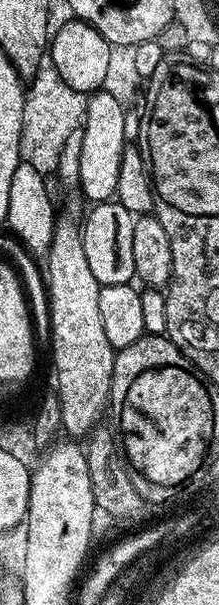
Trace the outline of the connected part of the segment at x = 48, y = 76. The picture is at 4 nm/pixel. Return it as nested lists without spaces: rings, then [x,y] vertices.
[[[49,51],[39,58],[39,66],[26,87],[23,126],[20,129],[22,162],[29,163],[37,172],[50,175],[56,171],[59,155],[68,135],[84,123],[86,95],[63,83]]]

